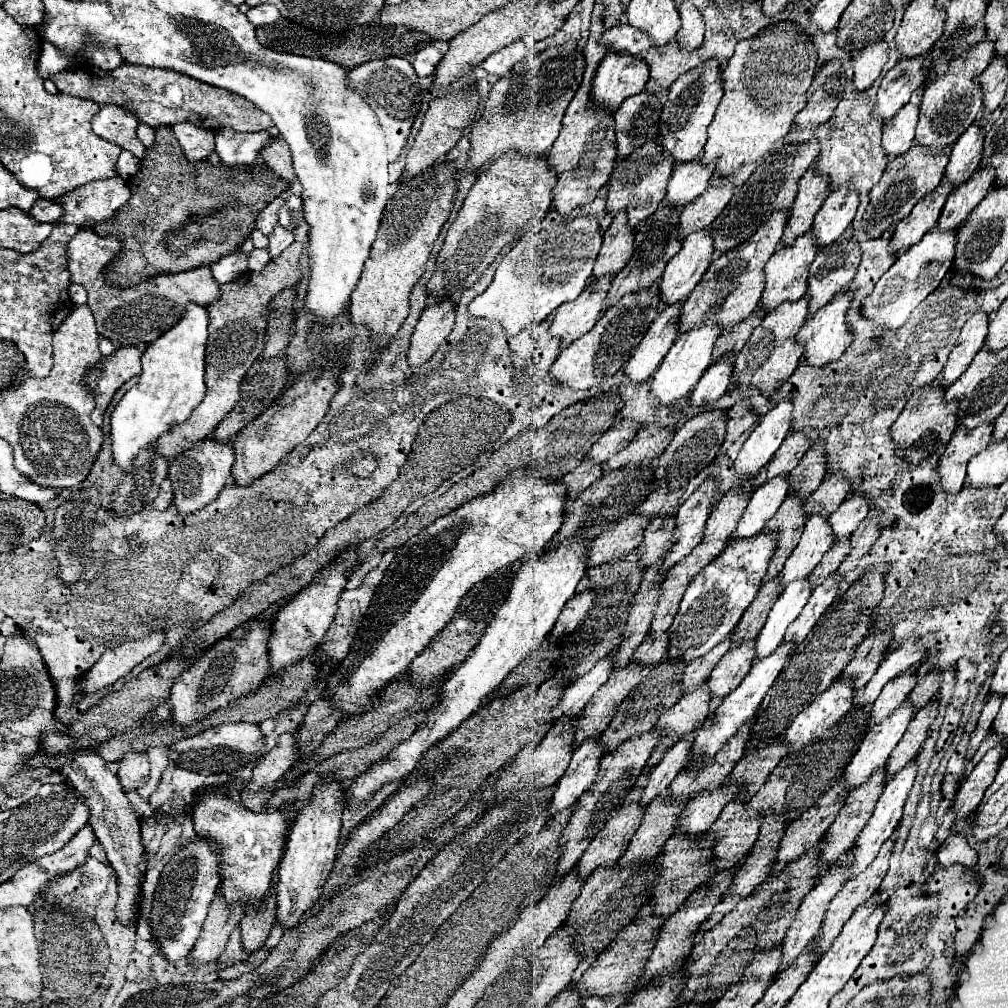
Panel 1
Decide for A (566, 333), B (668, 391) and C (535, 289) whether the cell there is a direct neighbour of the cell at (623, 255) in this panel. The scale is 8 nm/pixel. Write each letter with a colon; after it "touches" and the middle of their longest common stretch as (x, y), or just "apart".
A: touches (599, 279)
B: apart
C: touches (595, 259)

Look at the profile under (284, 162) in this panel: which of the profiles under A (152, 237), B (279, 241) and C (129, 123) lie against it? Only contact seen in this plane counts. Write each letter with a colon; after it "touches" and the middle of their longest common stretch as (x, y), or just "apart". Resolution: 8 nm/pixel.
A: touches (275, 174)
B: apart
C: apart

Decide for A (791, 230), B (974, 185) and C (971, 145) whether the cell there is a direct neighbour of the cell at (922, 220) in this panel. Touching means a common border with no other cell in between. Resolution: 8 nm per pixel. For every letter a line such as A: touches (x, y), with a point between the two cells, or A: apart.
A: apart
B: touches (943, 206)
C: touches (949, 183)

